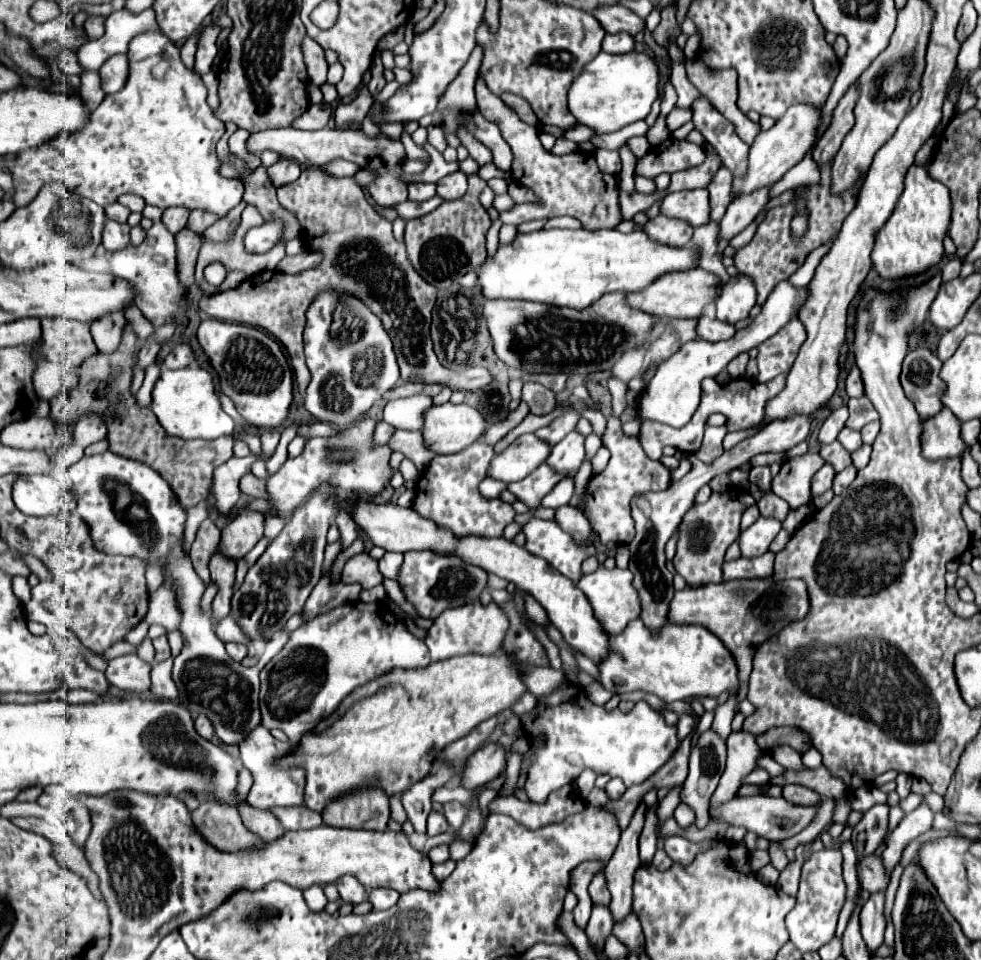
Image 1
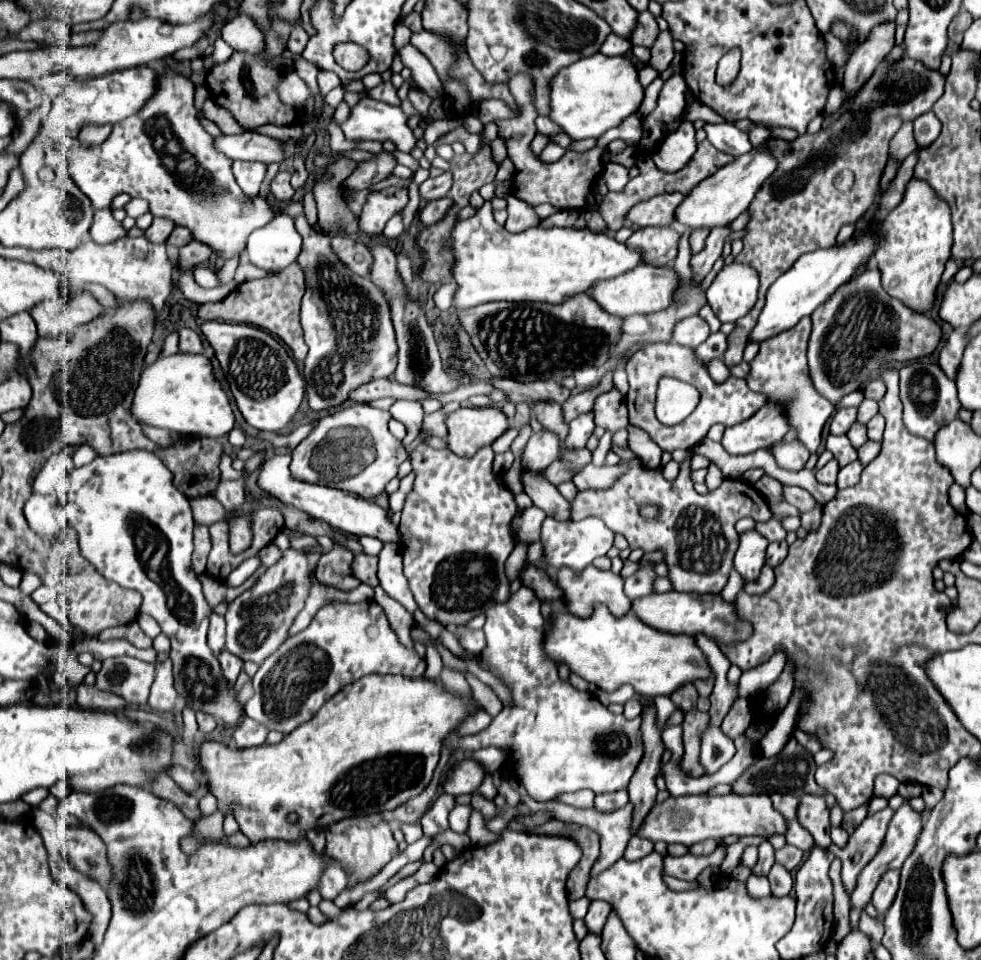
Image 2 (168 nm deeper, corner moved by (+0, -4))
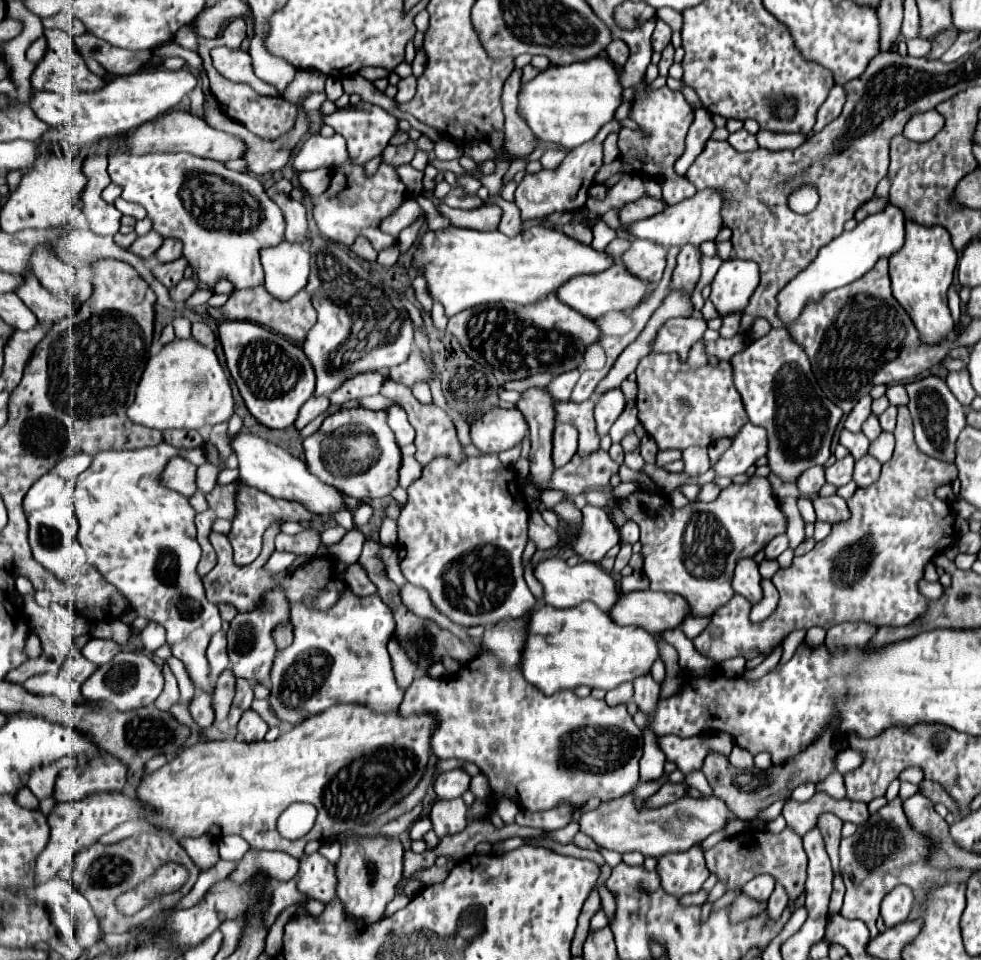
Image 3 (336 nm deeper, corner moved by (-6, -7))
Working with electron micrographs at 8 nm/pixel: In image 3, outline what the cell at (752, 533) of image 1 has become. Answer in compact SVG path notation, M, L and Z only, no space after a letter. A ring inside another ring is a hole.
M741 559L737 563L731 587L737 595L743 595L751 605L759 603L759 599L763 597L763 591L761 591L759 565L755 563L755 559Z

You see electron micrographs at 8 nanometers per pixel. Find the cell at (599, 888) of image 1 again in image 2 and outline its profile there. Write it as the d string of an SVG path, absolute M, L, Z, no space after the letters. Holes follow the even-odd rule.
M591 900L589 912L585 916L587 930L589 932L595 932L595 934L601 934L601 928L605 926L605 920L607 920L609 912L611 912L609 902L605 902L605 900Z

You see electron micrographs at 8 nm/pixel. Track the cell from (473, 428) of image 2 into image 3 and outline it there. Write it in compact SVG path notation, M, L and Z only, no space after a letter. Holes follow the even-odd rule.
M493 407L471 425L473 445L483 453L501 453L519 445L529 433L529 425L519 409Z

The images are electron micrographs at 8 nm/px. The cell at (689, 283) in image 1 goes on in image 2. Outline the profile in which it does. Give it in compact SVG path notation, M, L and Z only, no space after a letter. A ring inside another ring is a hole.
M643 266L629 272L629 276L621 276L619 280L605 280L605 284L597 284L591 296L613 316L627 318L633 314L653 314L659 310L667 310L675 300L673 294L679 288L681 278L669 266Z

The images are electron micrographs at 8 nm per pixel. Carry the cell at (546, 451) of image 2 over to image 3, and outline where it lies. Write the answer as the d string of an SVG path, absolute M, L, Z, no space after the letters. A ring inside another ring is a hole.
M557 423L553 435L553 461L555 467L567 465L577 453L577 429L569 423Z

